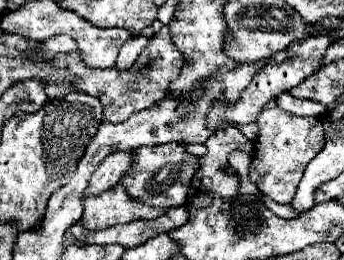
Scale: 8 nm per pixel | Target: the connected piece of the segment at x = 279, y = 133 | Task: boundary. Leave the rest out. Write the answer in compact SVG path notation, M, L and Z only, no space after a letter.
M264 108L258 114L258 136L254 140L254 154L250 162L250 180L272 200L288 204L296 192L308 162L324 146L324 128L318 118L298 118L280 108Z

